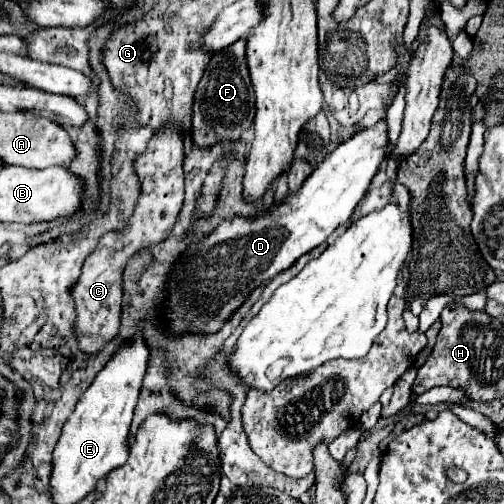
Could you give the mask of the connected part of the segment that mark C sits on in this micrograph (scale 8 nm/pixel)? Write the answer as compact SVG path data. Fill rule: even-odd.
M165 124L147 142L143 154L133 160L135 174L141 184L141 194L133 208L127 224L115 232L107 232L97 242L95 250L89 254L81 268L81 276L73 286L75 300L75 338L83 354L99 354L103 346L119 334L121 324L121 284L123 266L139 250L161 242L165 232L177 220L183 206L183 140L177 124Z

